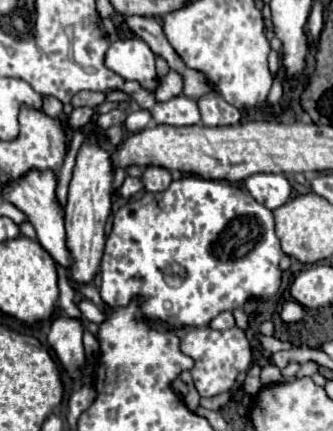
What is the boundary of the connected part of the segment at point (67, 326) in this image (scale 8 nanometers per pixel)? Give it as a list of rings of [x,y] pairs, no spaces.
[[[59,315],[51,321],[51,331],[47,341],[55,351],[59,363],[69,371],[69,375],[81,383],[89,383],[91,377],[83,377],[79,371],[79,365],[85,363],[85,353],[81,343],[83,331],[85,331],[85,321],[81,317]]]

